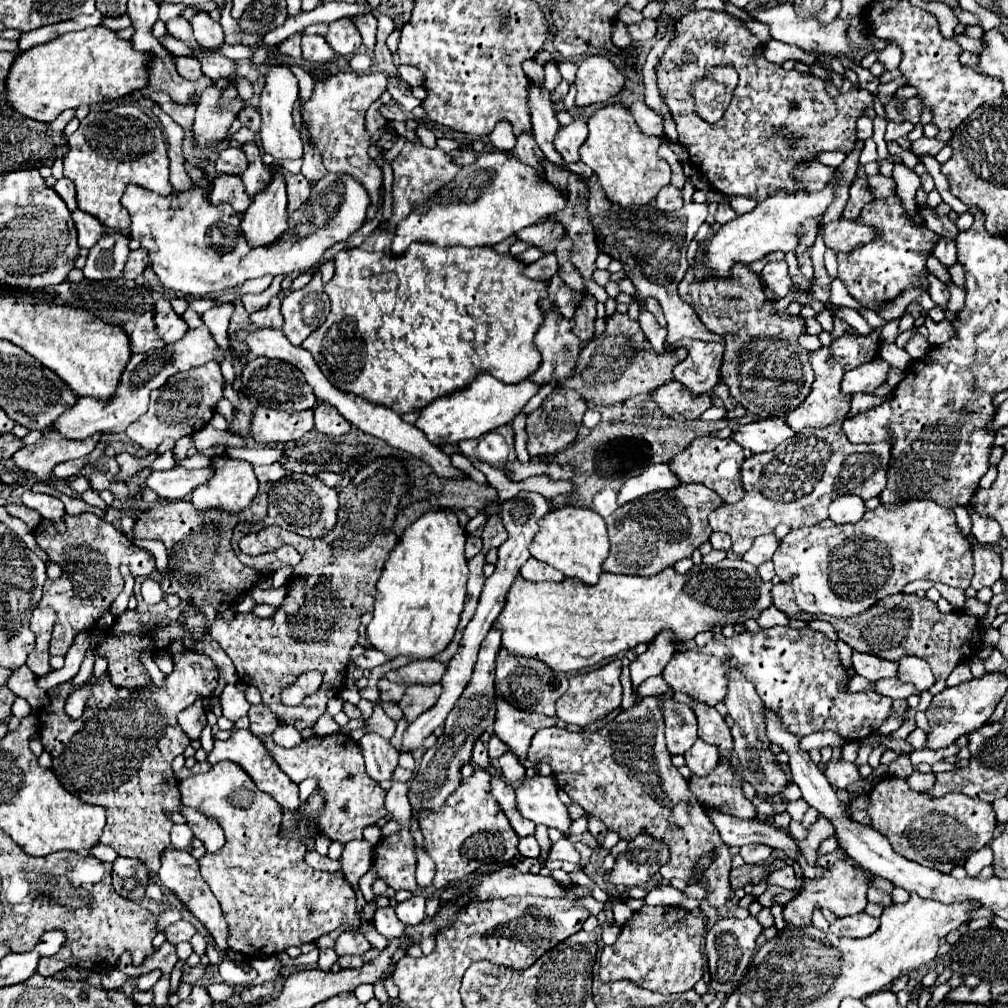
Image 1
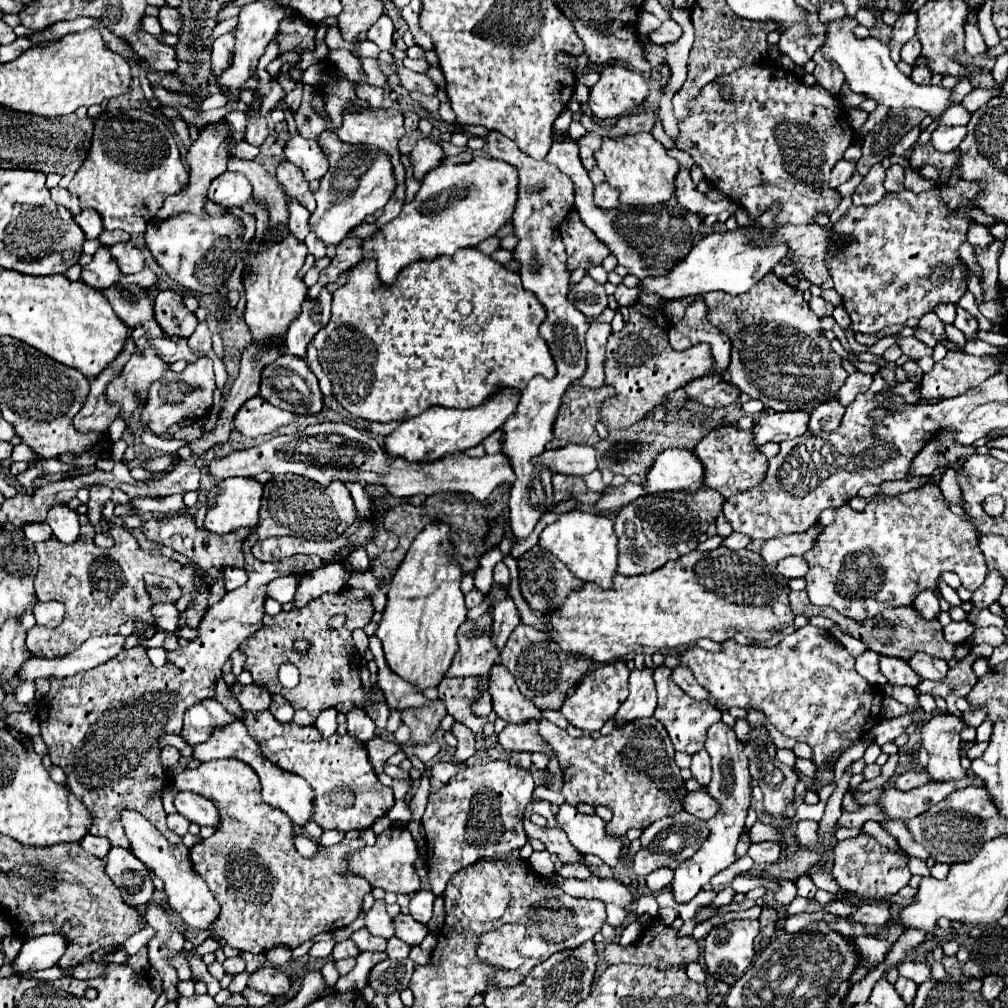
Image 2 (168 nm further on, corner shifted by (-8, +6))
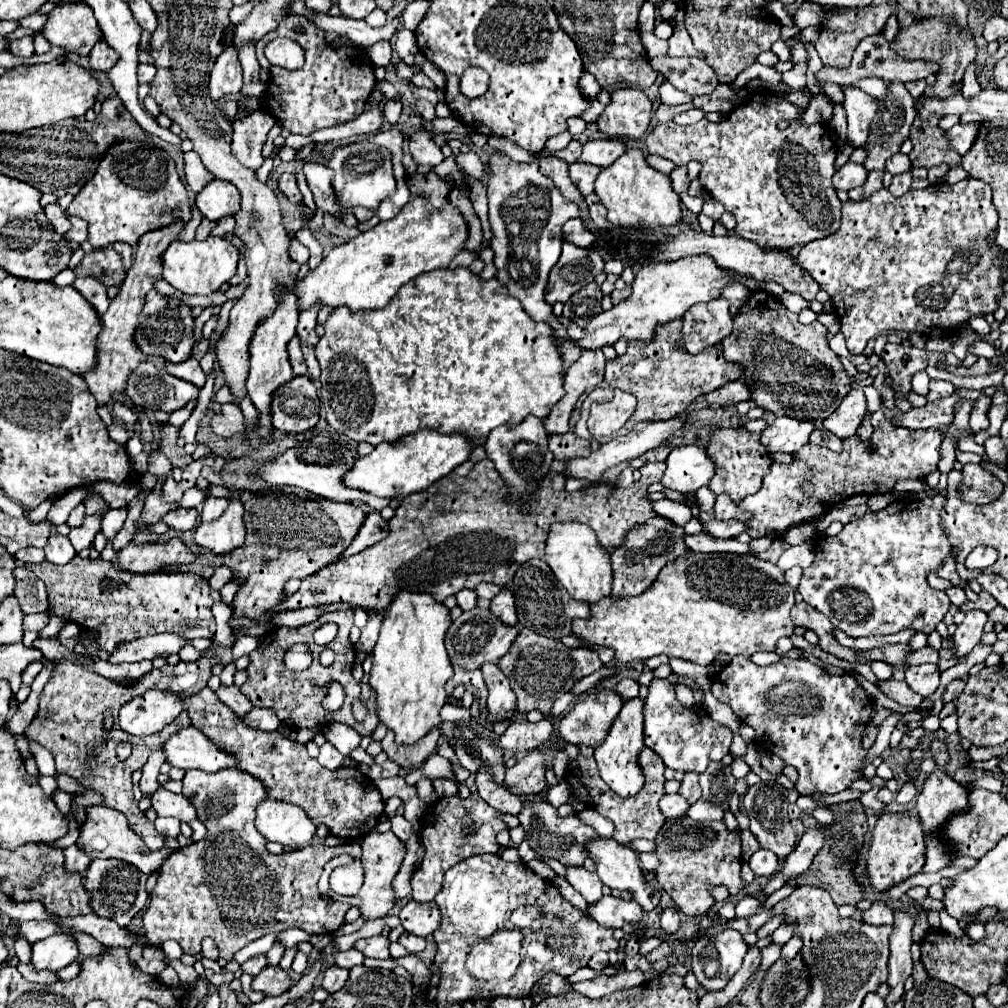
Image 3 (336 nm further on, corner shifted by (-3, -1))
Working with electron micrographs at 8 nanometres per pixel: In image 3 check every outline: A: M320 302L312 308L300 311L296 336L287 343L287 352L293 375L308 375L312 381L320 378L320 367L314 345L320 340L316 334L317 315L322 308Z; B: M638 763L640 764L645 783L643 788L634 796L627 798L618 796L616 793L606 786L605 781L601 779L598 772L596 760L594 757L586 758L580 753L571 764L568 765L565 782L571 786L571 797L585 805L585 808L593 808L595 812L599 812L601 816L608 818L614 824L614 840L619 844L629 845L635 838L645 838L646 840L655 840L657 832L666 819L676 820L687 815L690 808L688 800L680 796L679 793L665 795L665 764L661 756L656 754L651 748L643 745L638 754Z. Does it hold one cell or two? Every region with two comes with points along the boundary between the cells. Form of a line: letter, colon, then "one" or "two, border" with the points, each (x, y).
A: two, border (296, 336), (300, 340), (307, 374)
B: two, border (664, 795), (658, 801), (658, 807), (666, 818)

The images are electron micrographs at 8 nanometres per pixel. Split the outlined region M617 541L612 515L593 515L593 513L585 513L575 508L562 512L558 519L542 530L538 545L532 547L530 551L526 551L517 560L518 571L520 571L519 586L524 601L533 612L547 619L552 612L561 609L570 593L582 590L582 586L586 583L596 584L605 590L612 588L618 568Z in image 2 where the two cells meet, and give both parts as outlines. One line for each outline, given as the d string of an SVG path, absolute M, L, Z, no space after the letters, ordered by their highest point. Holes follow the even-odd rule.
M574 508L562 512L558 519L546 526L537 544L560 559L578 580L607 590L612 588L614 576L617 575L617 541L612 515L593 515Z
M541 545L532 547L530 551L526 551L524 555L520 556L517 561L518 571L520 571L519 586L521 595L533 612L546 619L549 618L552 612L557 612L558 609L561 609L570 593L582 590L582 586L585 584L575 578L574 574L570 573L560 559L552 555L544 547L541 547Z

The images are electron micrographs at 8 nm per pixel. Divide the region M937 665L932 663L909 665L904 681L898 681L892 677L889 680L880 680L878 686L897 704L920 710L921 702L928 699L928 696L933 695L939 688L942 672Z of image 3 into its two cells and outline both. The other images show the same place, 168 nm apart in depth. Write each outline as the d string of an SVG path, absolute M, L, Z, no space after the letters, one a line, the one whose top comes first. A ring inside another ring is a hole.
M923 663L918 665L909 665L907 667L904 681L924 699L928 699L929 695L933 695L939 688L942 672L939 670L938 664Z
M892 677L889 680L880 680L878 686L888 698L901 706L920 710L921 702L924 702L924 698L911 690L905 681L898 681Z

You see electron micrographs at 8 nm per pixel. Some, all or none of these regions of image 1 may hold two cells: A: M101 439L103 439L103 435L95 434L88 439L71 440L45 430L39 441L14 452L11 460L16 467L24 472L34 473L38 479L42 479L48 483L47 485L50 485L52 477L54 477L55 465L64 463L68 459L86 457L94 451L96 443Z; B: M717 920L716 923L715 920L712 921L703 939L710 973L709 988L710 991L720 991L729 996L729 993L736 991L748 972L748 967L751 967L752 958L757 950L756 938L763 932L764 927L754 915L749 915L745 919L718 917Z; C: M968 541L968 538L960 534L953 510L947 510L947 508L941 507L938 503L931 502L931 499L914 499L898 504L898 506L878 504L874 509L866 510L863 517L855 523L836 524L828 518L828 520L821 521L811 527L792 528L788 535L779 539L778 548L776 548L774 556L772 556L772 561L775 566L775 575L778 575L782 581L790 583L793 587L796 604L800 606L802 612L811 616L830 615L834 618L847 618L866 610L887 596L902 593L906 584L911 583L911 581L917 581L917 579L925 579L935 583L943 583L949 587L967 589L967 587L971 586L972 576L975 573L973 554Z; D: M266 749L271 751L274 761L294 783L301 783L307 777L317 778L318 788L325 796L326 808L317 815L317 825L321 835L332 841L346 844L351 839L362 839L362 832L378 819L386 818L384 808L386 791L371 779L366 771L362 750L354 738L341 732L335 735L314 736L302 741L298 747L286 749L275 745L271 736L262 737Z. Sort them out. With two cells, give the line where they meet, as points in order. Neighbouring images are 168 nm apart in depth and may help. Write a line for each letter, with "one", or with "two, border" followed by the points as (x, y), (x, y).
A: one
B: one
C: one
D: one

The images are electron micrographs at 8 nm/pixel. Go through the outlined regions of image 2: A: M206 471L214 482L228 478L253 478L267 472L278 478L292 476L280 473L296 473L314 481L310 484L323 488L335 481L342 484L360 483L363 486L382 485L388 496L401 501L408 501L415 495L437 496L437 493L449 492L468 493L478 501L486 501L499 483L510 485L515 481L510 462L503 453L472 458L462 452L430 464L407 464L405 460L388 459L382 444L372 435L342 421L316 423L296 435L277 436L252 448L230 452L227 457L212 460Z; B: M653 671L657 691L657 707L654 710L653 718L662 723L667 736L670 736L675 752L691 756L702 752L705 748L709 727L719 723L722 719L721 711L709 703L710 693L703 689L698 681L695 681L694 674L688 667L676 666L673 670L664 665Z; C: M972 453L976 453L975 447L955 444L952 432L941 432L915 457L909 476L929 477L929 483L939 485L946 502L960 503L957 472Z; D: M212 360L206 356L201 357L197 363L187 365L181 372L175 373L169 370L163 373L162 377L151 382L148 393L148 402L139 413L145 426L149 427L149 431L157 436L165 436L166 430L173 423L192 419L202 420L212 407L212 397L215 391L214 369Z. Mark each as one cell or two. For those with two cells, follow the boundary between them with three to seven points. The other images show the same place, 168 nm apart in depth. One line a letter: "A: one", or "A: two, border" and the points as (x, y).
A: one
B: two, border (673, 670), (672, 679), (688, 694), (696, 699), (707, 700)
C: two, border (956, 472), (950, 466), (941, 475), (938, 481), (939, 484)
D: one

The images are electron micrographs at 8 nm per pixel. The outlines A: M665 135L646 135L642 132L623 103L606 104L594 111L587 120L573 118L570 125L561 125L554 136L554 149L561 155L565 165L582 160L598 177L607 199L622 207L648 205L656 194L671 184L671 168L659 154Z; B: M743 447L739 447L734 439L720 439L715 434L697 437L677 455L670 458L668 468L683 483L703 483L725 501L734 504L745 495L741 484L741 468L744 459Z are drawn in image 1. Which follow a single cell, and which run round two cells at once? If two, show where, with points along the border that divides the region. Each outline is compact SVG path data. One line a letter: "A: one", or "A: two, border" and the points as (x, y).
A: two, border (587, 120), (588, 134), (578, 148), (579, 159)
B: one

